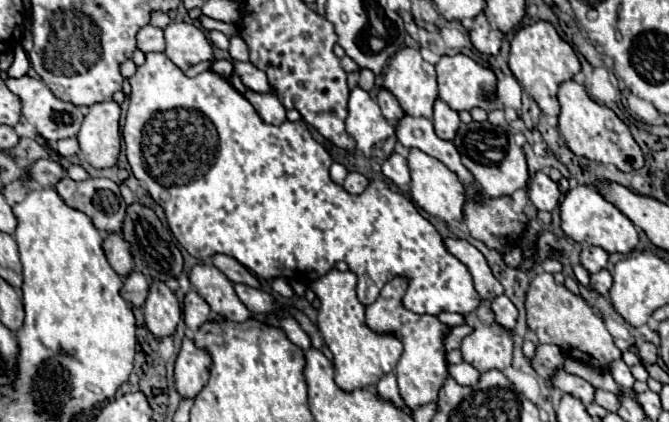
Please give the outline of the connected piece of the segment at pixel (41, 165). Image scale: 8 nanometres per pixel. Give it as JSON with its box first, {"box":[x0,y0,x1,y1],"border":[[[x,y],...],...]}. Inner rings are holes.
{"box":[29,160,67,186],"border":[[[39,160],[29,168],[29,178],[37,180],[43,186],[55,186],[61,178],[67,176],[67,164],[55,160]]]}

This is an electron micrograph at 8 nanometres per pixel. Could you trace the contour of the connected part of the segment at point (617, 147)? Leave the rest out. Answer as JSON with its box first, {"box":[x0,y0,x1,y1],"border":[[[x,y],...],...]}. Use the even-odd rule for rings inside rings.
{"box":[559,80,643,172],"border":[[[575,80],[563,82],[559,86],[559,104],[559,132],[573,154],[585,156],[601,164],[615,164],[621,172],[633,172],[643,166],[643,152],[633,140],[629,128],[617,118],[617,114],[611,108],[589,98],[583,84],[577,84]]]}

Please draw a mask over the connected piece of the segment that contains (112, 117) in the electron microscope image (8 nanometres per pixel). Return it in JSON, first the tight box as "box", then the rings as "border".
{"box":[77,100,121,168],"border":[[[113,100],[89,106],[77,140],[81,156],[93,168],[111,168],[117,164],[121,154],[119,118],[121,108]]]}

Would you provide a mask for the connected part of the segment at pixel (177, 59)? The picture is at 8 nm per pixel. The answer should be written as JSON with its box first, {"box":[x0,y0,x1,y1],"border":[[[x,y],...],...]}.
{"box":[165,22,213,70],"border":[[[171,22],[165,28],[165,54],[173,60],[175,66],[187,70],[193,64],[207,62],[213,58],[213,46],[207,36],[193,24]]]}

